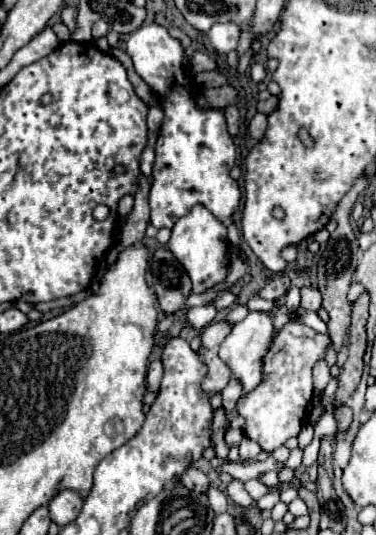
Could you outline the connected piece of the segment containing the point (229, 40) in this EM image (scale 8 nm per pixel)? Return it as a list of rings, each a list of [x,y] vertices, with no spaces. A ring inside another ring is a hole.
[[[217,23],[209,29],[209,41],[215,49],[219,49],[219,53],[229,53],[237,49],[237,41],[239,41],[239,27],[233,23]]]

